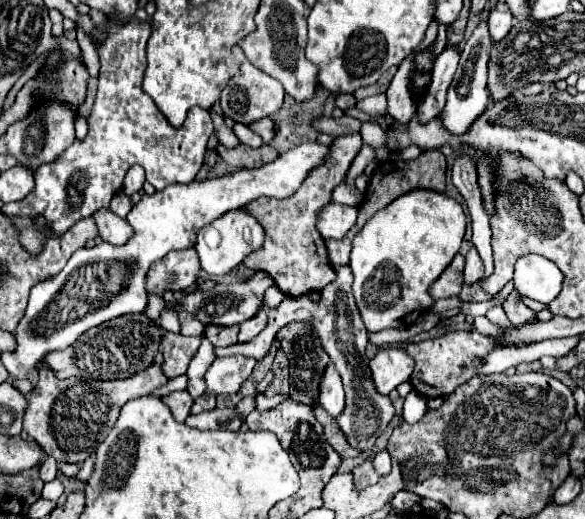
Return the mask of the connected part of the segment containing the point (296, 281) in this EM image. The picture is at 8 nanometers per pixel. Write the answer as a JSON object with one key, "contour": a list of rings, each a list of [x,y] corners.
{"contour":[[[359,132],[335,138],[329,144],[329,154],[325,156],[325,162],[317,166],[317,170],[309,172],[301,188],[291,198],[285,198],[285,200],[257,198],[245,206],[245,210],[249,210],[265,228],[263,248],[249,254],[245,258],[245,266],[249,270],[267,272],[285,296],[301,296],[311,290],[321,290],[323,286],[335,280],[335,268],[327,258],[325,240],[315,230],[315,220],[317,220],[317,212],[325,204],[329,204],[331,190],[343,182],[361,146],[363,146],[363,140]]]}

